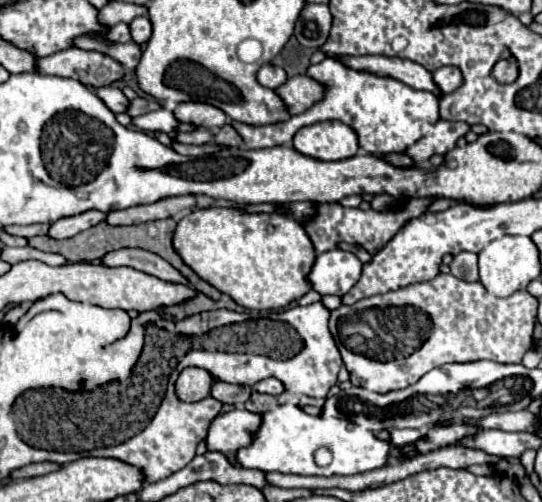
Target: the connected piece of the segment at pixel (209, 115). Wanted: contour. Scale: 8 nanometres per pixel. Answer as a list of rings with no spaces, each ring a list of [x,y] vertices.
[[[183,102],[173,110],[175,118],[185,124],[201,126],[201,128],[221,128],[227,122],[227,116],[223,110],[203,104],[203,102]]]

